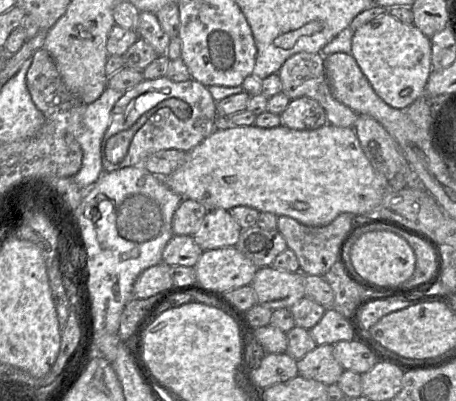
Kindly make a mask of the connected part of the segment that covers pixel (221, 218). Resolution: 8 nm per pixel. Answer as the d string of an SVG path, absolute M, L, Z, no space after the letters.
M208 209L198 230L192 235L204 250L235 246L242 228L233 218L229 209Z

